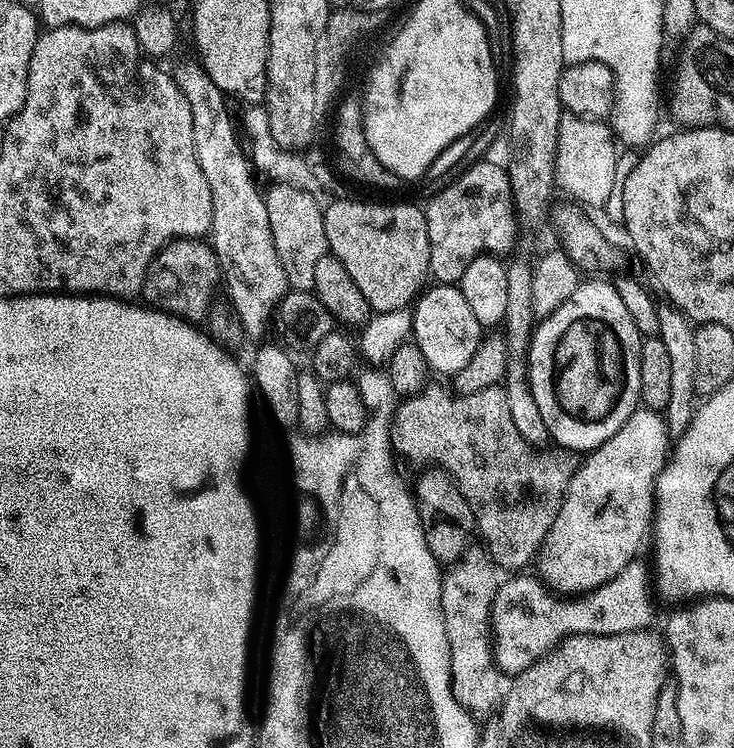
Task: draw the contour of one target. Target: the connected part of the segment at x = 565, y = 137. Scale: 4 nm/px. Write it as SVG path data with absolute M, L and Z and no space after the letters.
M561 115L554 161L555 187L559 191L561 188L562 191L569 192L572 195L569 197L581 206L589 209L602 207L611 196L613 199L618 188L616 148L618 149L617 141L607 123L586 116Z

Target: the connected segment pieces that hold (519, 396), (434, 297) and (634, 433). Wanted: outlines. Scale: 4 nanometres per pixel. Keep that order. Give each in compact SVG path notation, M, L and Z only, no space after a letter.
M520 260L507 265L506 274L506 314L502 325L502 335L505 350L508 351L508 360L504 370L502 387L506 394L506 406L510 406L510 422L514 422L514 430L522 434L526 442L537 446L549 443L550 437L546 430L546 421L538 411L538 402L534 402L534 390L528 381L528 348L532 344L534 321L534 302L530 299L530 282L532 281L531 263L526 264Z
M441 283L432 287L436 288L429 287L415 301L412 336L422 354L426 354L426 362L433 373L451 374L462 370L462 366L466 366L466 362L474 358L474 352L478 350L482 339L482 325L478 318L474 318L466 298L462 298L459 287Z
M640 406L630 414L630 418L626 418L626 422L622 422L612 437L579 461L574 478L570 478L570 486L564 491L558 518L554 518L546 538L540 543L540 551L536 553L534 561L539 579L553 593L593 592L606 581L613 580L621 569L637 559L636 551L644 540L644 534L650 530L656 479L667 464L669 455L670 439L665 417L651 408Z

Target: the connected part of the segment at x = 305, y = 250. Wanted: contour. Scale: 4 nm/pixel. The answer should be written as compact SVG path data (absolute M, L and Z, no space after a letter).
M273 183L270 188L264 196L264 202L278 258L281 259L289 285L298 291L311 292L318 258L329 255L324 212L310 194L277 183Z

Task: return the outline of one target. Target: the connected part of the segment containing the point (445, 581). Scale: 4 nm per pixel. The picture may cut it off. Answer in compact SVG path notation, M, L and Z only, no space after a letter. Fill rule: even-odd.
M480 546L465 547L459 559L447 565L439 581L440 612L444 615L444 633L450 646L452 693L456 701L473 714L495 709L506 691L505 677L493 666L492 647L486 633L486 617L501 583L501 569Z

